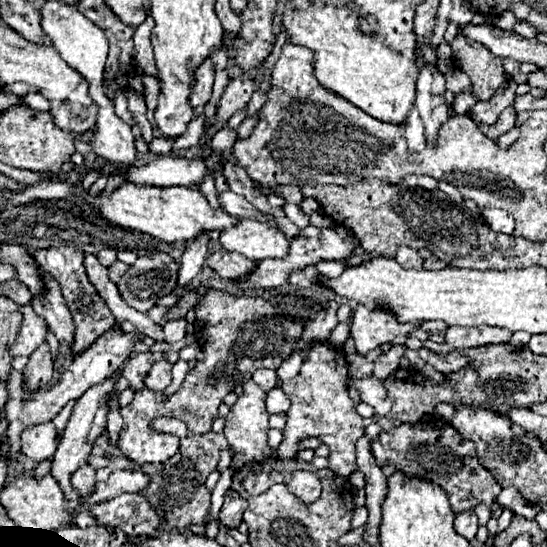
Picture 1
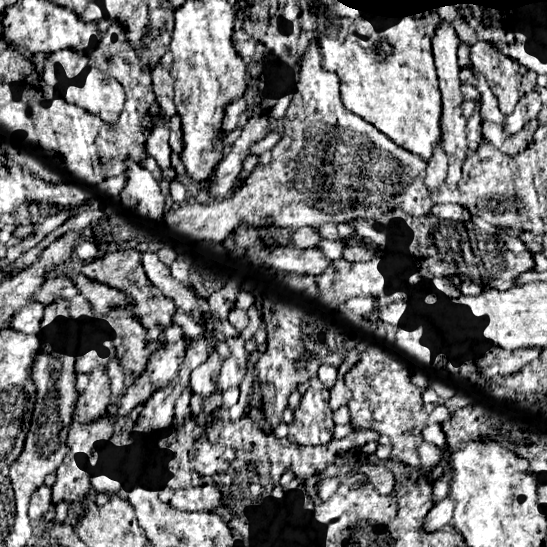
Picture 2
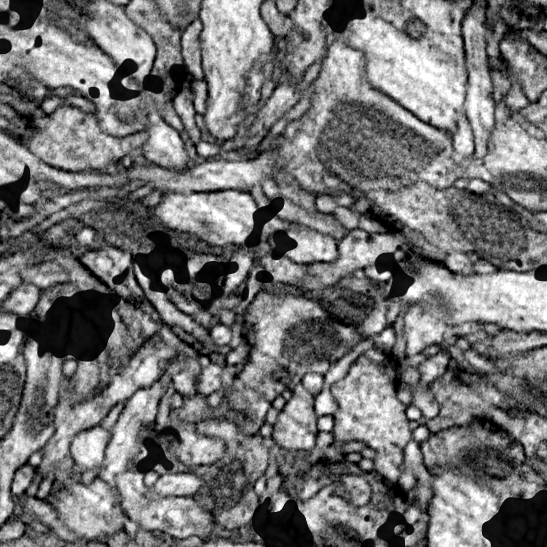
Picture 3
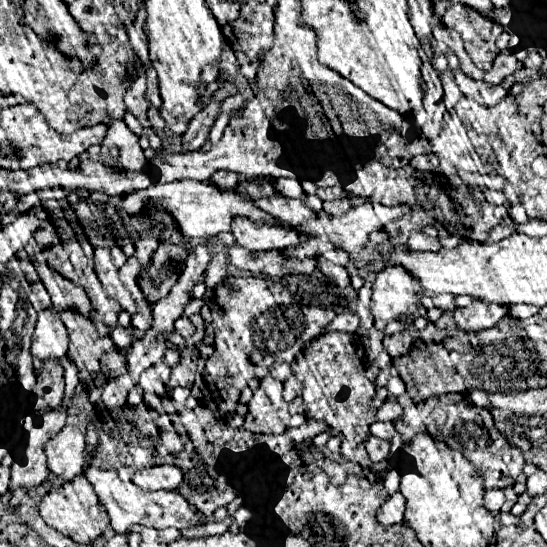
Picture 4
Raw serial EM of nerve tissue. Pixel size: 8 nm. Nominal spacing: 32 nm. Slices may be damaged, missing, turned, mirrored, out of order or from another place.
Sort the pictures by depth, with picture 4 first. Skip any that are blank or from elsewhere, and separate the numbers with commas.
4, 2, 3, 1

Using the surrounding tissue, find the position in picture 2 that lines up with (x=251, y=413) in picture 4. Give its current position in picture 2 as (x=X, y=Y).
(x=297, y=423)

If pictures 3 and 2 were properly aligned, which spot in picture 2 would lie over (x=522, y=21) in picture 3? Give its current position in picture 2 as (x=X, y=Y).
(x=491, y=31)

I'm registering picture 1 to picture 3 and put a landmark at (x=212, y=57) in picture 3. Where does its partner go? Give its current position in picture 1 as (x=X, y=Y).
(x=164, y=53)

